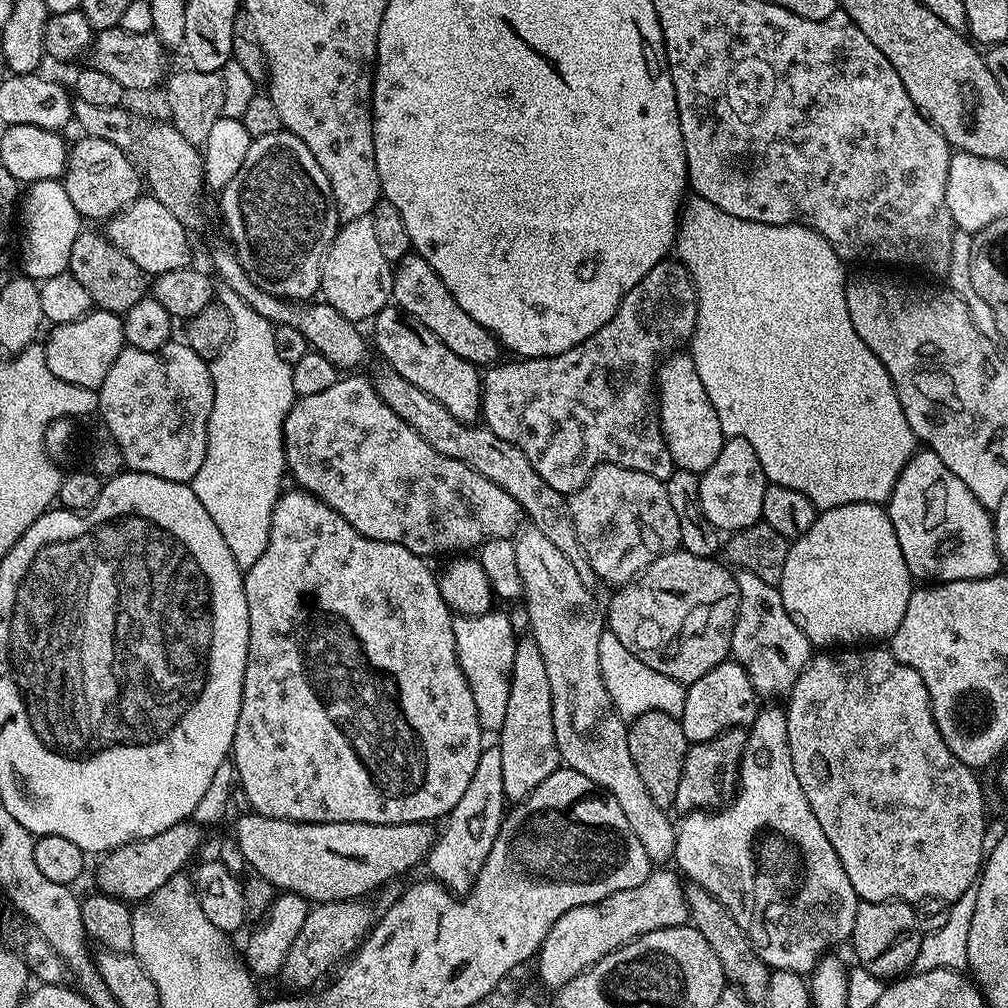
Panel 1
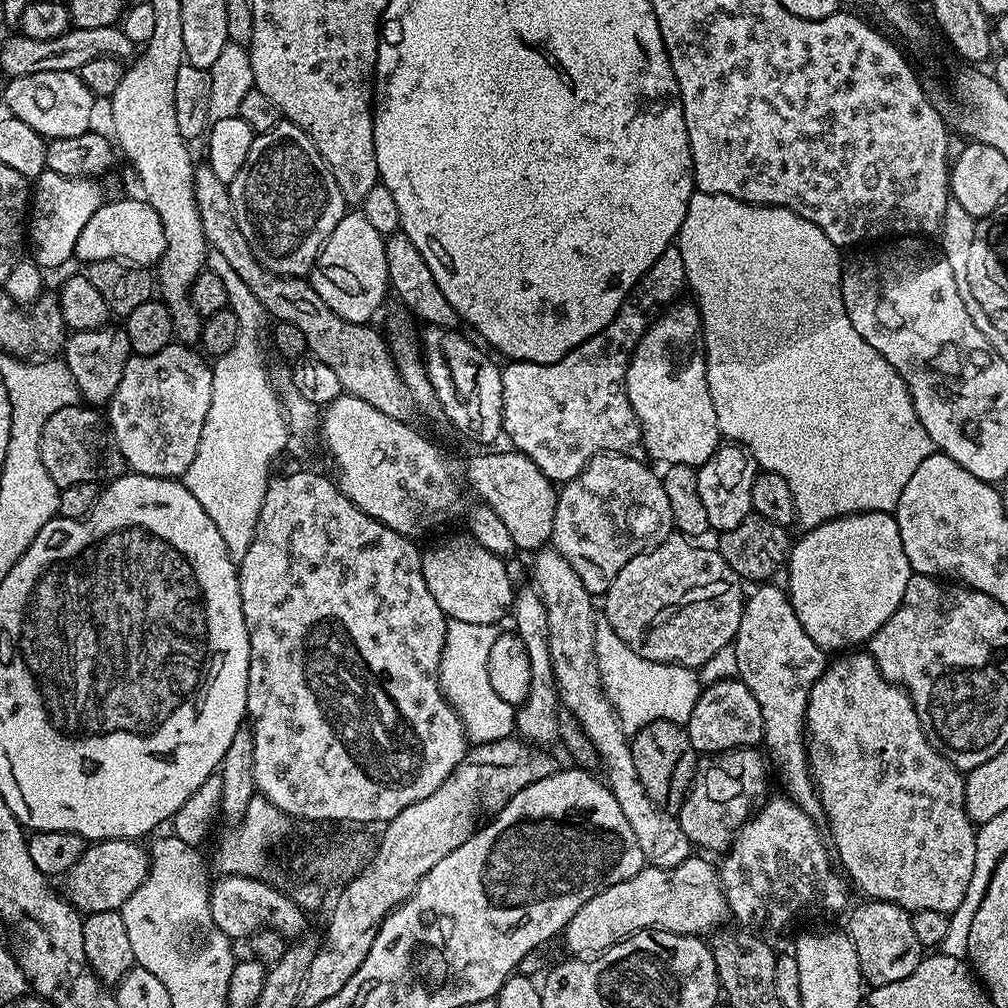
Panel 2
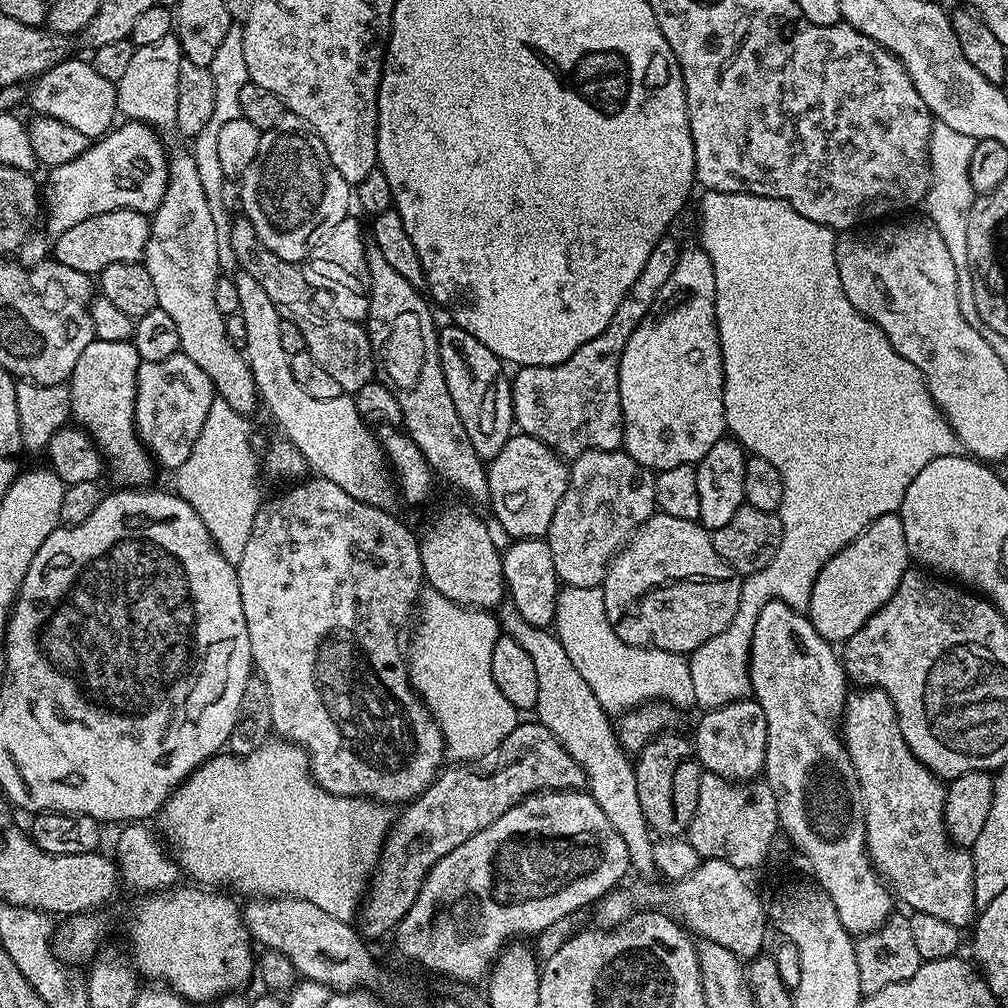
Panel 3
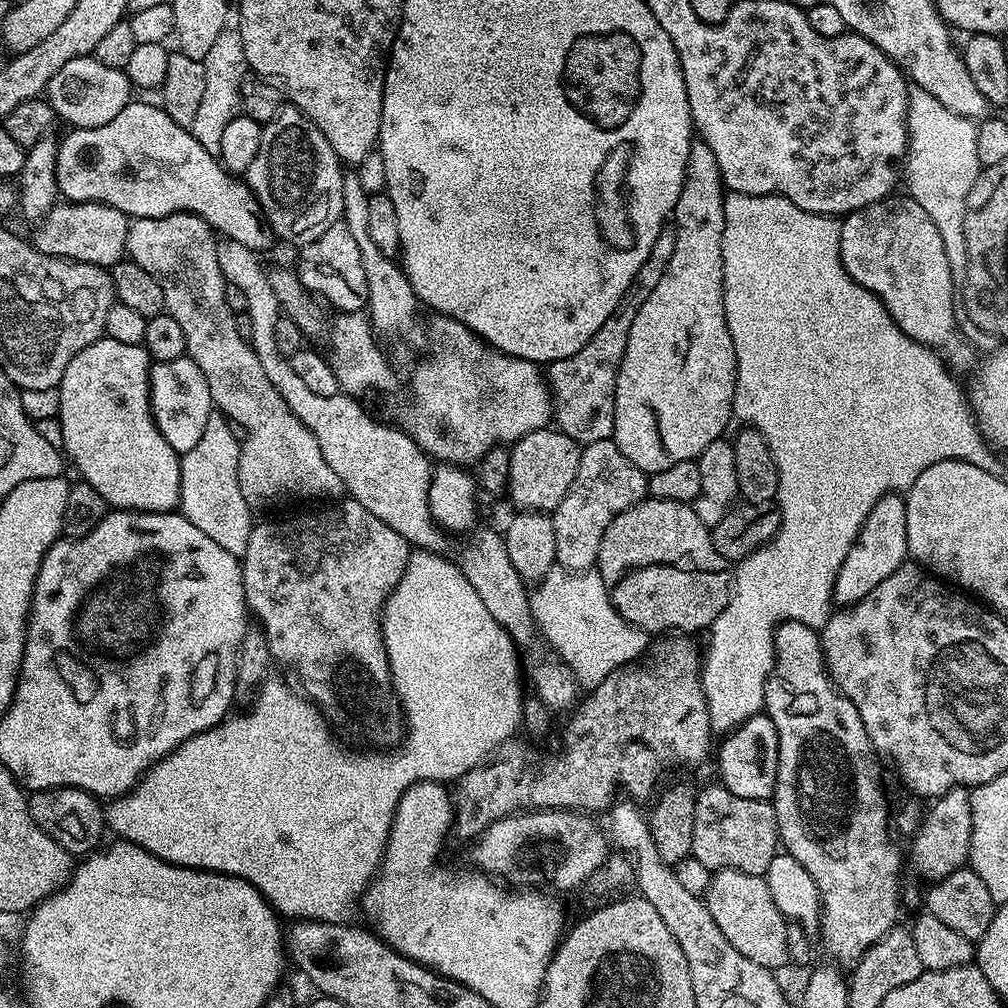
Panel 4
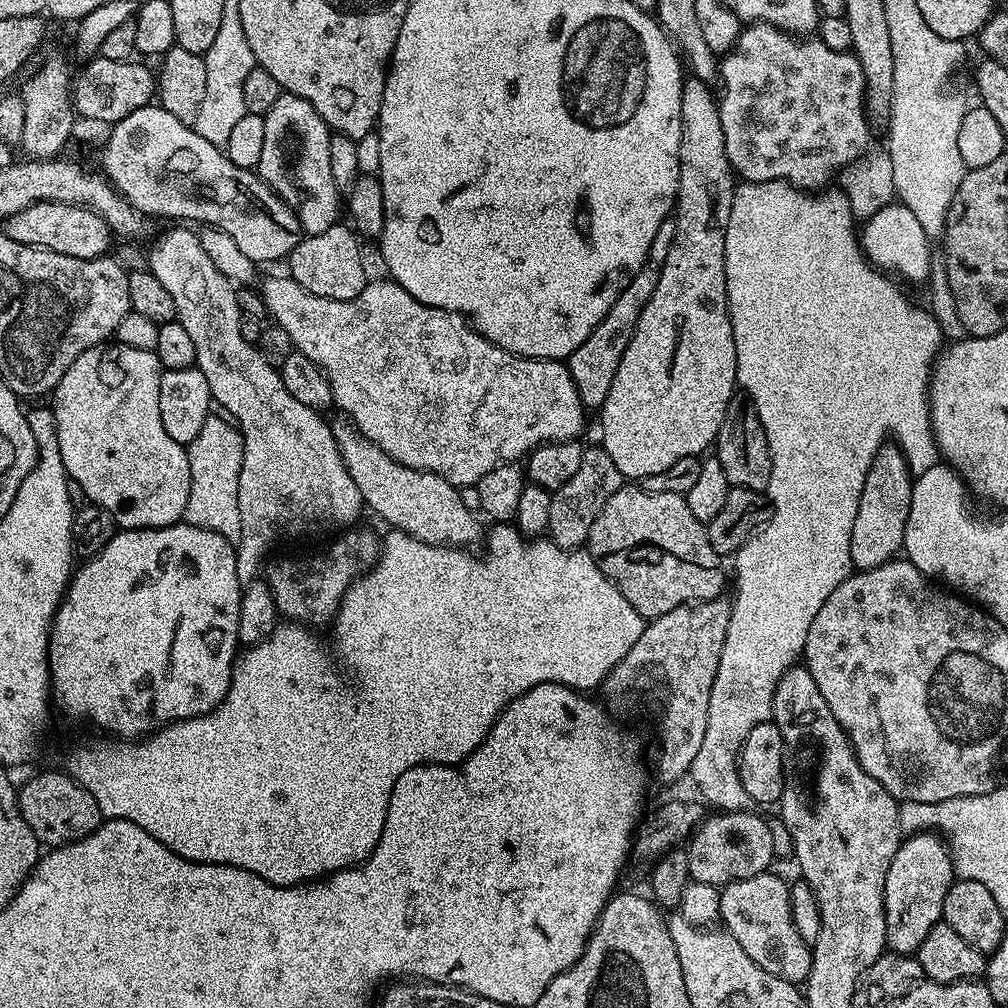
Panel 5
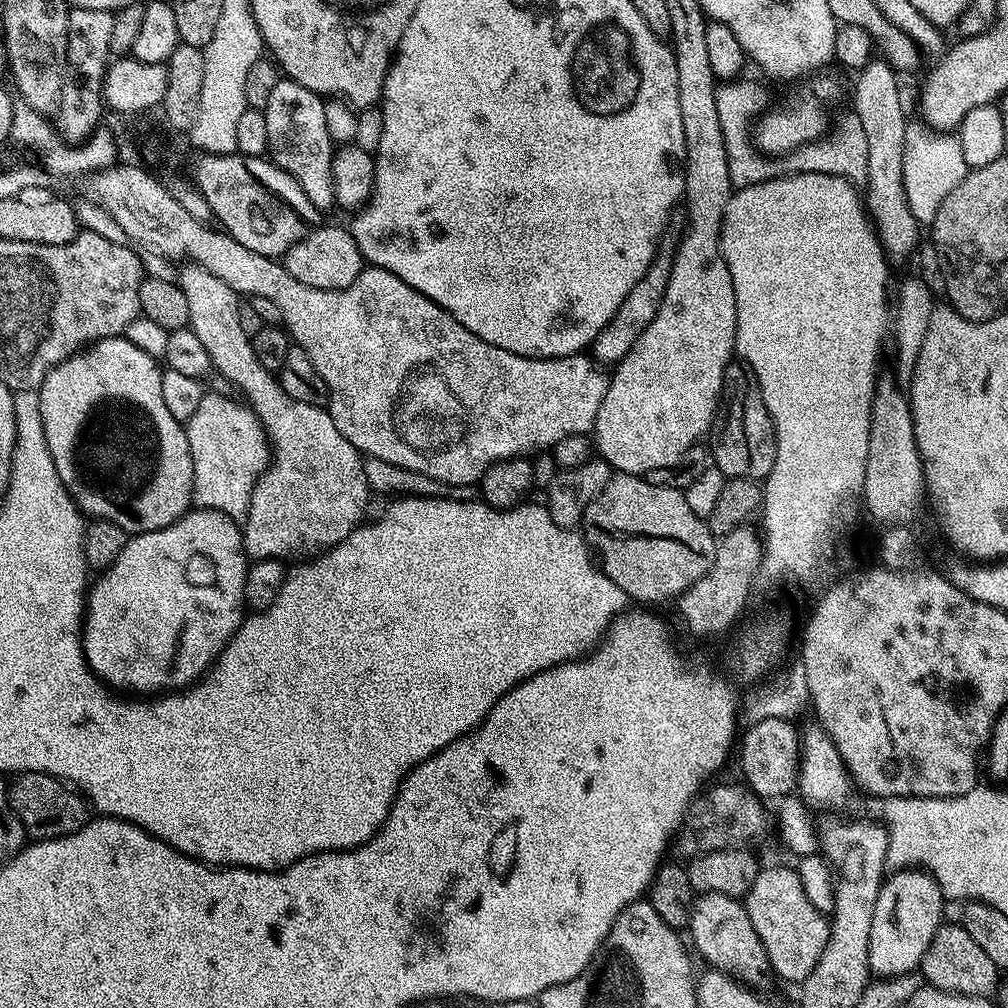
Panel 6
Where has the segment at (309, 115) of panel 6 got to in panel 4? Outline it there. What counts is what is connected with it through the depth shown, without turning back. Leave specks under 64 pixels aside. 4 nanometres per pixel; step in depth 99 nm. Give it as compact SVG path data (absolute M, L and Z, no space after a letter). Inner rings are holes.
M285 107L271 120L263 125L262 146L258 146L258 155L250 162L246 173L246 183L250 191L256 195L264 218L272 227L273 237L285 240L288 244L303 246L314 242L318 234L326 234L330 226L334 226L343 217L342 182L344 172L342 162L334 154L330 142L303 114L299 108Z

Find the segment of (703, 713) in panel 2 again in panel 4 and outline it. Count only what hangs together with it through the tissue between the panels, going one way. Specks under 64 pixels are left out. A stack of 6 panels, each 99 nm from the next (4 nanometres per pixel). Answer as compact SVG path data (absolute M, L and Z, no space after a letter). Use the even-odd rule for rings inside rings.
M749 716L746 722L738 725L735 732L729 732L719 741L714 752L716 768L720 771L719 783L730 794L738 794L738 798L754 798L771 801L776 792L778 778L778 730L774 730L774 722L767 716Z

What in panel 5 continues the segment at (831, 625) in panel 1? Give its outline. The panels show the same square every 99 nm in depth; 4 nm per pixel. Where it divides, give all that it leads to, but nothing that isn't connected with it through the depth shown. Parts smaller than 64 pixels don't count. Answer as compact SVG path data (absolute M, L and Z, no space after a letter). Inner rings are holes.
M884 443L870 462L866 482L862 486L862 494L858 502L858 514L854 514L854 530L850 534L850 558L853 569L863 570L882 566L903 549L906 518L910 514L910 502L912 501L913 479L914 474L909 470L906 458L900 453L900 449L895 443Z

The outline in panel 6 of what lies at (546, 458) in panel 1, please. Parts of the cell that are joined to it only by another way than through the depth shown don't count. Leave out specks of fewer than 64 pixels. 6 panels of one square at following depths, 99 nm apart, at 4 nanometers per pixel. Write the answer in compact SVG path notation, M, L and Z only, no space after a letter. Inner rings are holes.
M669 230L664 233L664 238L660 241L660 248L656 252L656 259L648 267L646 274L638 282L638 286L634 286L634 290L630 290L630 294L626 294L626 302L622 302L622 306L618 306L614 318L610 322L606 322L606 326L602 326L602 330L592 341L590 352L597 364L601 366L619 364L622 358L626 358L630 346L634 346L634 342L638 342L642 330L646 330L646 326L650 326L650 322L654 322L654 314L658 314L658 306L662 302L664 291L668 285L668 275L672 270L672 258L676 254L678 236L674 232Z

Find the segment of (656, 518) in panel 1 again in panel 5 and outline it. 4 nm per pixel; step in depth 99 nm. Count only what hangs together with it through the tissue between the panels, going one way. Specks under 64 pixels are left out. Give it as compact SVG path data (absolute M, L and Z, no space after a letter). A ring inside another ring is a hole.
M585 447L582 463L578 465L574 478L570 478L570 482L552 492L547 535L559 548L576 550L587 545L594 518L598 518L602 506L606 506L608 499L625 487L625 484L626 478L620 473L618 466L614 466L614 461L611 460L610 454L606 454L604 447Z

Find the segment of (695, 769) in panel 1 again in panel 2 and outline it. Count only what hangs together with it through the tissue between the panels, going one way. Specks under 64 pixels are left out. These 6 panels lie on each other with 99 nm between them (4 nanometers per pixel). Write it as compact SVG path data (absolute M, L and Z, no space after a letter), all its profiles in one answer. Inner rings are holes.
M759 747L709 752L697 759L692 785L678 813L682 834L686 834L692 845L705 848L700 849L705 853L717 854L732 847L741 826L769 799L770 791L764 781L768 776L765 760L765 753Z

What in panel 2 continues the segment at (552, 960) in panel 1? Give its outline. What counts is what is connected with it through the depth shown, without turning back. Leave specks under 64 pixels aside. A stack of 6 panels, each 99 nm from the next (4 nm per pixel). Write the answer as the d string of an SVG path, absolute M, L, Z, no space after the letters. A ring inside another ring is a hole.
M693 854L686 862L682 862L673 868L654 868L646 866L634 878L626 878L590 898L574 918L564 928L562 941L569 948L571 955L576 958L584 958L589 954L605 952L610 946L617 944L636 932L659 930L662 932L677 932L683 936L700 936L704 932L711 933L719 929L729 919L728 899L724 896L724 888L720 884L720 877L714 864L711 864L703 855Z

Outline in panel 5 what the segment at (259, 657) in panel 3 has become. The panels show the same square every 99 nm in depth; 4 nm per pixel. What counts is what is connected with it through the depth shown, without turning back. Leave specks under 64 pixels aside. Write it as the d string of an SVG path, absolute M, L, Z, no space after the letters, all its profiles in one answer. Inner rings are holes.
M360 527L341 531L333 544L326 545L313 556L284 556L281 560L267 561L266 581L281 617L299 618L313 625L323 620L331 621L335 617L340 611L340 599L348 587L380 559L381 537Z

